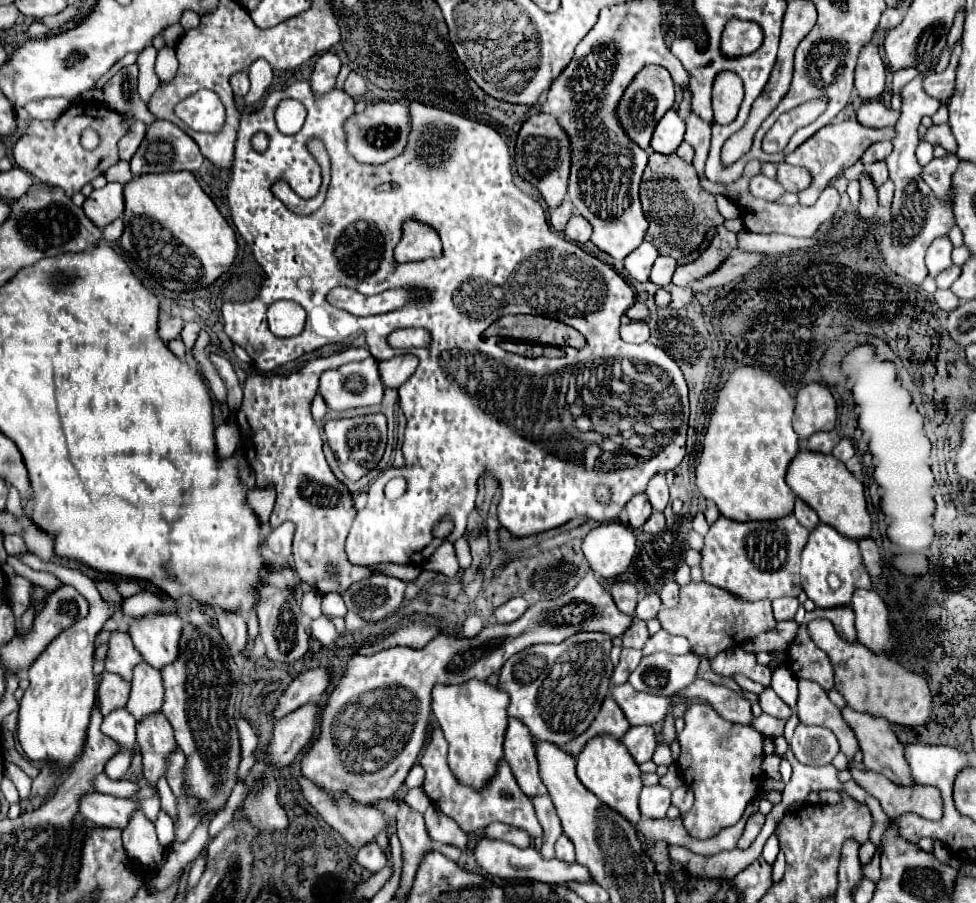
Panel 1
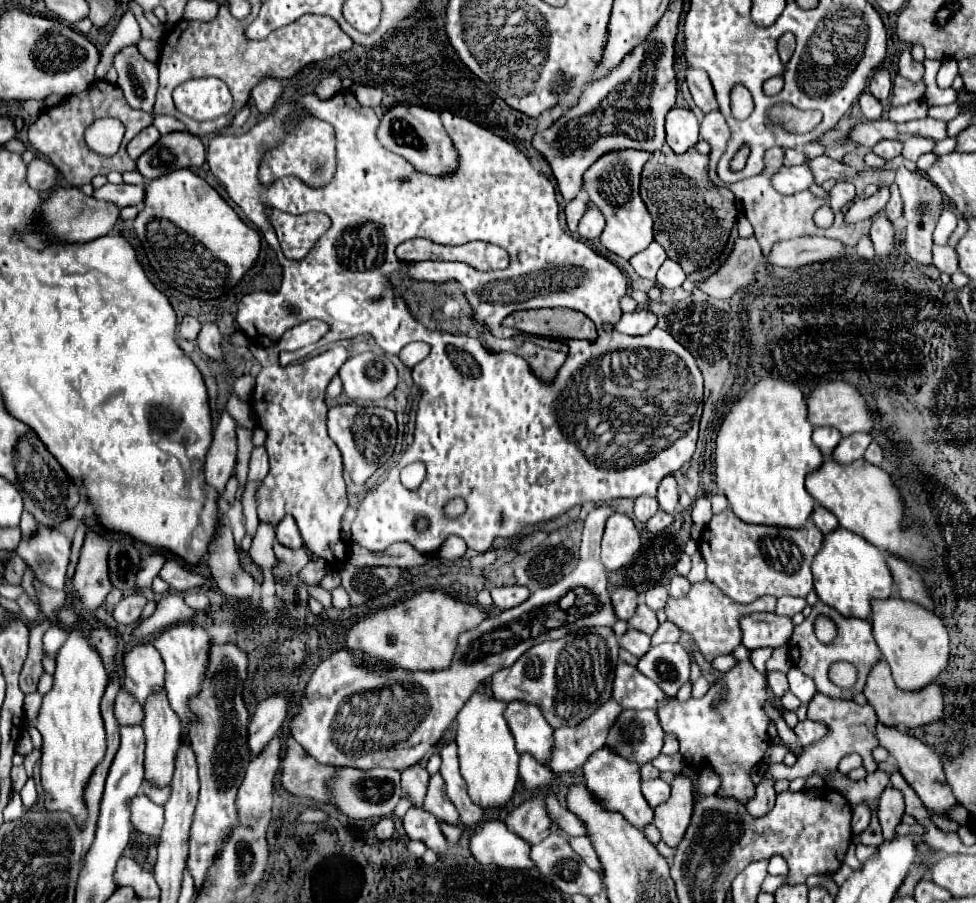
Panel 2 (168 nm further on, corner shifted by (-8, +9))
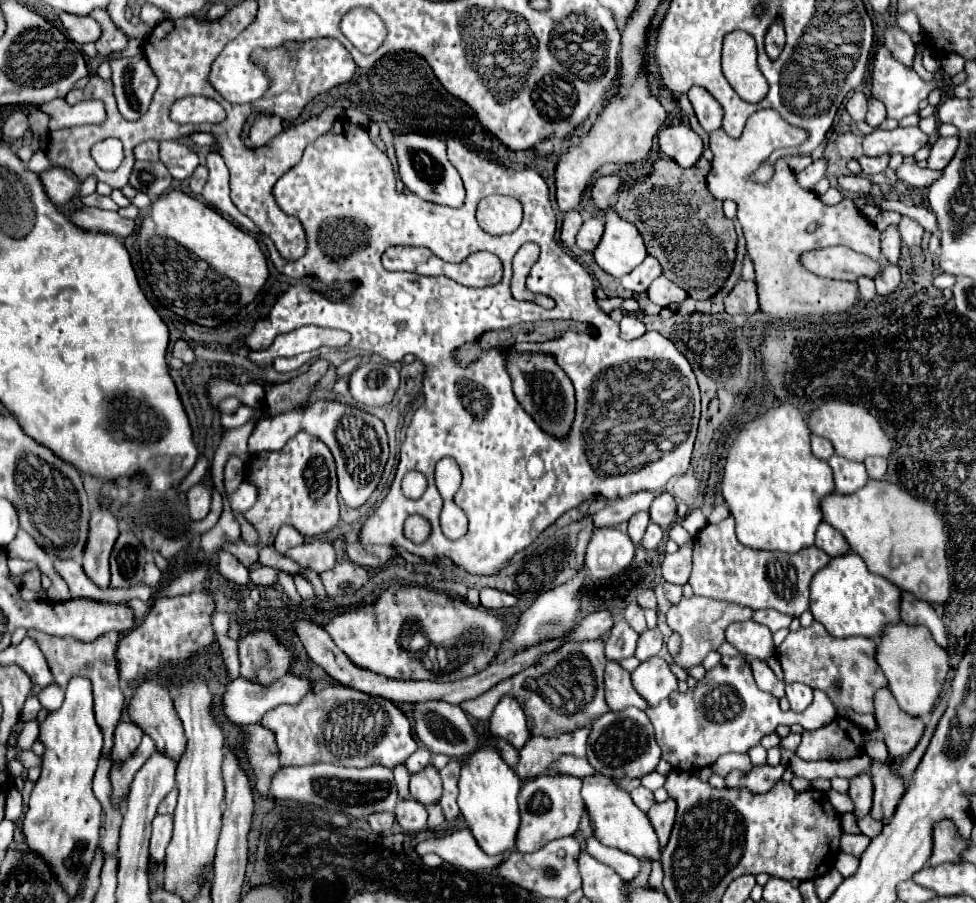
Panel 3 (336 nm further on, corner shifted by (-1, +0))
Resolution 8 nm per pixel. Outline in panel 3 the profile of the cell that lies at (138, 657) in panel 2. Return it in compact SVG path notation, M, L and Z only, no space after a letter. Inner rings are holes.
M154 680L144 682L132 696L132 702L128 706L128 714L132 718L132 722L136 722L146 734L152 734L152 738L156 740L158 750L172 758L174 762L180 762L184 750L186 750L186 734L182 728L182 722L174 710L174 704L168 696L168 690L164 690L162 686L158 686Z

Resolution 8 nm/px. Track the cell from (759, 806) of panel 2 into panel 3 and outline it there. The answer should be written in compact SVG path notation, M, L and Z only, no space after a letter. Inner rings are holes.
M770 764L752 766L752 770L748 774L734 770L726 776L726 786L730 786L730 788L744 786L744 788L750 788L752 792L756 792L756 794L764 794L766 790L770 790L776 784L776 780L782 778L784 770L786 768L782 764L778 764L778 766L770 766Z

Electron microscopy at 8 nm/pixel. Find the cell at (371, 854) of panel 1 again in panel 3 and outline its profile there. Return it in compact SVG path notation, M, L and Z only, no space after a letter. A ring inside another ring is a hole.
M380 812L380 814L370 814L368 824L376 834L384 834L394 826L394 814L392 812Z

